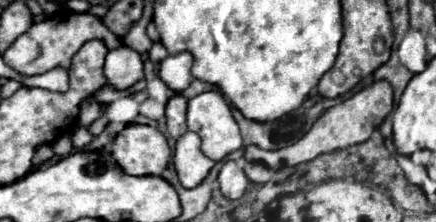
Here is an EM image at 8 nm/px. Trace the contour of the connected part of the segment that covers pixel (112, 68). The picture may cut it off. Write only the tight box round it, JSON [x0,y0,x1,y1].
[104,46,144,92]

